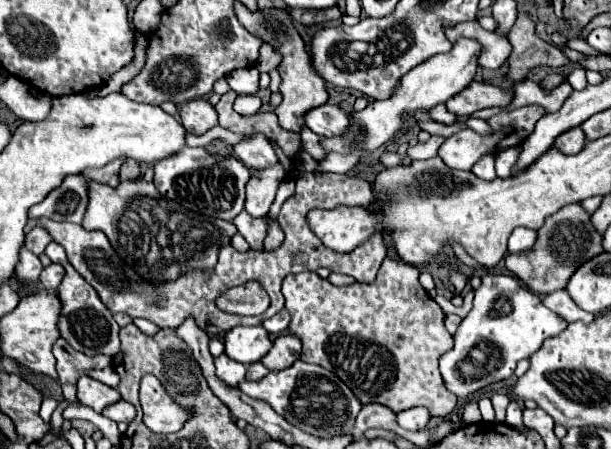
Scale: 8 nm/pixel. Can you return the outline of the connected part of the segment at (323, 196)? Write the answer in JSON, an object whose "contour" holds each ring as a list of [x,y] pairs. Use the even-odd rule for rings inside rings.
{"contour":[[[301,173],[297,179],[295,193],[285,201],[281,207],[281,213],[277,217],[279,225],[285,227],[285,241],[277,251],[247,251],[239,253],[231,245],[221,249],[219,261],[213,271],[209,273],[189,273],[185,277],[179,277],[177,281],[161,287],[153,287],[139,279],[133,269],[129,269],[117,253],[111,249],[105,233],[101,231],[85,231],[81,225],[75,223],[59,223],[51,219],[41,219],[41,227],[49,231],[53,241],[65,247],[69,263],[75,267],[75,271],[99,293],[99,299],[111,313],[127,313],[131,317],[145,317],[159,327],[177,327],[185,317],[193,315],[197,325],[207,331],[209,335],[225,333],[237,325],[259,325],[263,319],[273,317],[279,313],[285,305],[285,299],[281,295],[281,281],[289,273],[301,273],[301,271],[317,271],[321,267],[331,269],[333,273],[345,273],[355,277],[359,283],[373,283],[375,275],[379,271],[381,261],[385,259],[387,247],[381,239],[381,235],[371,237],[367,245],[357,247],[353,253],[339,255],[329,253],[321,245],[321,241],[311,233],[307,227],[305,215],[315,207],[333,209],[337,205],[369,205],[373,199],[371,183],[363,177],[347,177],[337,173]],[[251,279],[261,279],[267,295],[271,297],[271,309],[267,309],[263,315],[257,317],[241,317],[241,315],[229,315],[217,307],[217,297],[221,297],[229,287],[239,287]]]}

